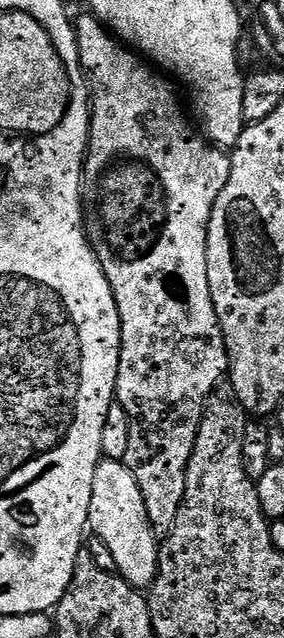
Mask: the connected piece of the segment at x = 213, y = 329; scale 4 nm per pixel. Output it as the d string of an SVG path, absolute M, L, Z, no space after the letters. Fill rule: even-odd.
M86 16L74 18L79 69L87 72L88 79L86 80L89 82L91 95L91 138L87 144L87 162L83 165L83 216L87 240L90 241L105 271L105 279L109 279L109 287L113 291L113 299L117 303L121 323L121 347L119 348L119 370L117 371L115 396L118 405L125 407L125 415L129 415L129 451L125 451L122 462L129 467L129 471L137 479L137 487L141 487L141 499L145 499L145 511L149 515L149 523L153 527L155 536L162 539L169 535L177 519L177 511L181 511L181 503L185 499L185 475L189 467L189 459L193 455L199 424L203 418L203 406L229 373L225 339L221 331L221 323L217 319L217 311L213 307L213 295L209 291L207 224L211 218L211 208L215 205L217 195L221 195L221 191L225 191L225 183L229 183L231 159L219 146L211 144L206 137L202 136L200 130L192 122L192 126L187 122L186 115L179 110L179 97L171 90L170 83L172 82L166 76L156 72L138 52L132 51L126 44L116 40L98 17Z

